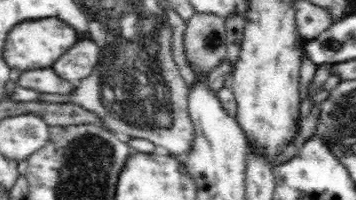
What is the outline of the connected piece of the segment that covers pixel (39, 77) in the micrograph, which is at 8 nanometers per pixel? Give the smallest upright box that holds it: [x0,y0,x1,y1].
[17,68,76,94]

